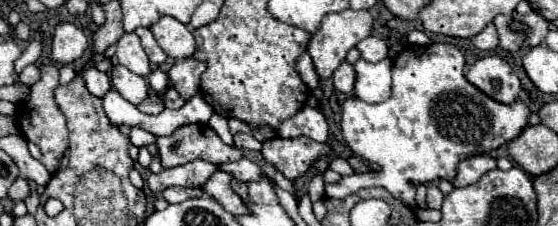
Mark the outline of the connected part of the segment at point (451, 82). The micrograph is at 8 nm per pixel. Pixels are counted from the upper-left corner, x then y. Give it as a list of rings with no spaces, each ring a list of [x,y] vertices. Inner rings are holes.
[[[434,42],[430,46],[404,46],[404,50],[392,62],[392,96],[380,104],[366,104],[356,96],[350,96],[342,104],[342,134],[348,142],[350,150],[364,158],[368,164],[378,164],[378,172],[356,174],[354,180],[342,180],[340,184],[328,184],[324,188],[326,196],[332,198],[346,198],[348,194],[358,192],[360,188],[368,186],[382,186],[394,198],[402,200],[402,204],[412,208],[412,188],[432,182],[432,180],[454,180],[458,172],[458,162],[486,154],[492,150],[492,140],[502,134],[508,118],[514,114],[516,104],[504,104],[480,88],[470,84],[464,76],[466,58],[464,54],[450,42]]]

